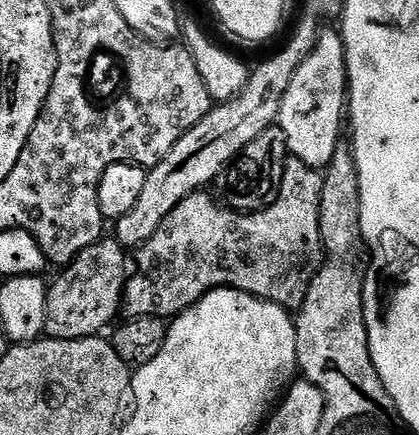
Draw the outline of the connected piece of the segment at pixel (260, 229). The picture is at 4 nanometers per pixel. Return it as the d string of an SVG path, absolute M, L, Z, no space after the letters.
M305 169L305 185L286 183L281 186L273 205L256 211L238 211L222 203L209 191L198 191L187 195L159 223L159 231L137 246L137 270L125 282L123 313L126 318L159 317L172 319L187 311L199 299L216 289L238 289L270 301L290 311L300 310L307 299L307 291L317 278L323 264L323 246L319 227L319 203L323 195L324 176L318 170Z

